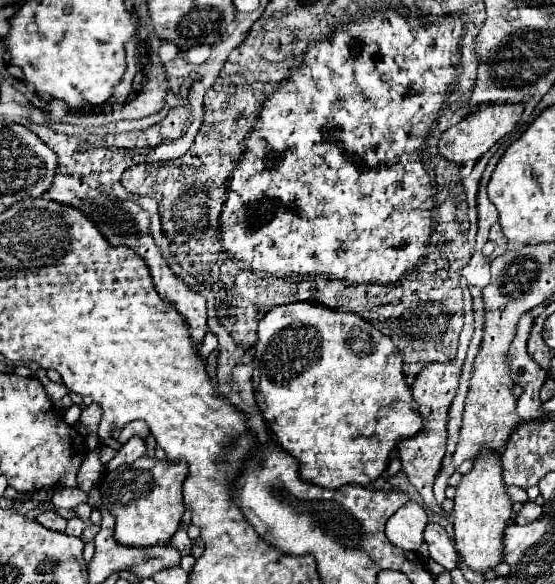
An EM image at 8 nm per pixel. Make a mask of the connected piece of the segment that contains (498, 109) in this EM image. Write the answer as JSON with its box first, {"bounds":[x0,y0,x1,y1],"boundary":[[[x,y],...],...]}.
{"bounds":[438,103,522,165],"boundary":[[[494,103],[494,105],[482,105],[476,113],[464,117],[458,125],[446,129],[438,141],[438,153],[446,161],[466,165],[478,161],[496,141],[500,141],[504,135],[508,135],[514,125],[518,123],[522,115],[522,105],[512,105],[512,103]]]}

